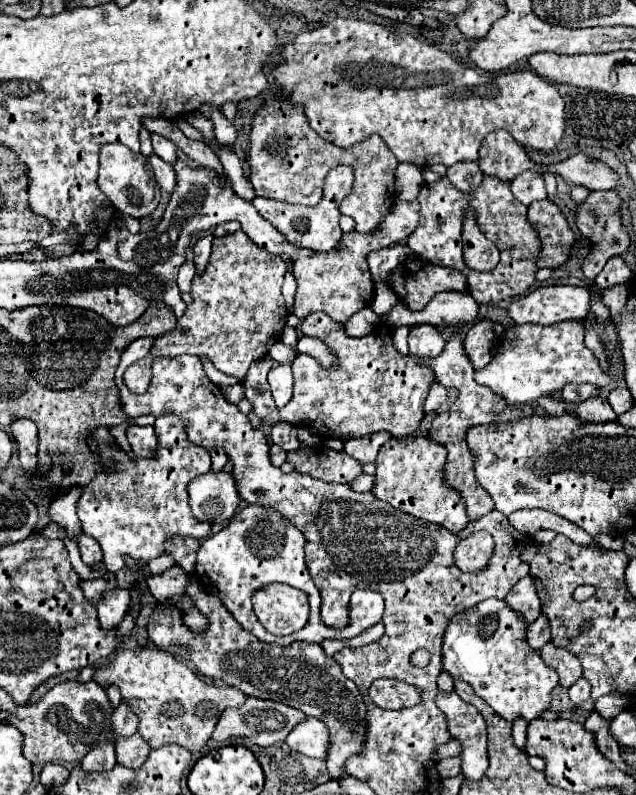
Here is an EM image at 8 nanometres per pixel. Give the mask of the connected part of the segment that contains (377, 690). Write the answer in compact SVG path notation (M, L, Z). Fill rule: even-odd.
M377 679L368 692L371 700L379 707L399 710L421 702L421 690L407 682L395 679Z

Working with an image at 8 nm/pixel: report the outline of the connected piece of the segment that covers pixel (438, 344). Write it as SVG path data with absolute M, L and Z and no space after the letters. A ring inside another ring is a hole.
M417 324L409 334L409 354L413 356L439 356L445 348L445 340L431 324Z

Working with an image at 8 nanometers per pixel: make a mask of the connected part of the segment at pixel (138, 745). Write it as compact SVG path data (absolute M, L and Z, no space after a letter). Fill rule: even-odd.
M133 734L133 736L117 738L115 740L115 751L117 763L123 764L131 770L137 770L147 760L151 748L141 738L141 734Z

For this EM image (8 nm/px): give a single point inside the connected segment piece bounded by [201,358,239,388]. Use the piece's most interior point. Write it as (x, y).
(215, 376)

